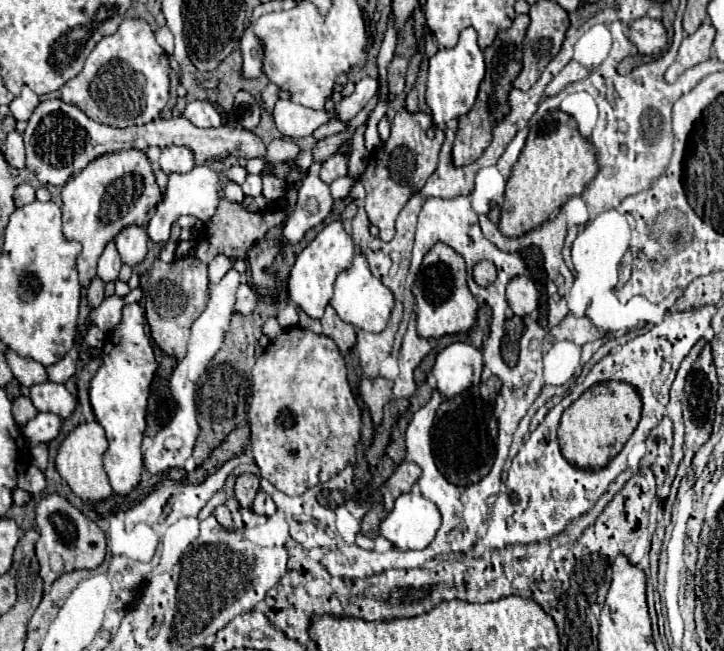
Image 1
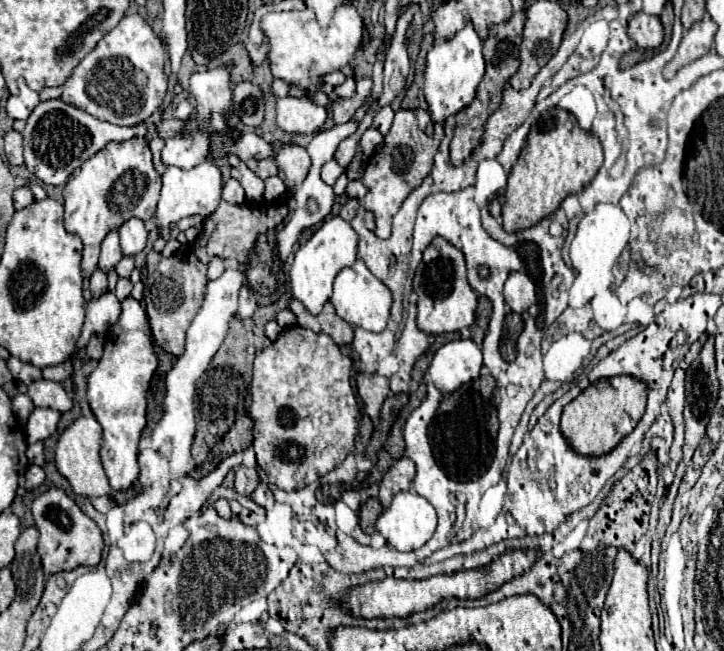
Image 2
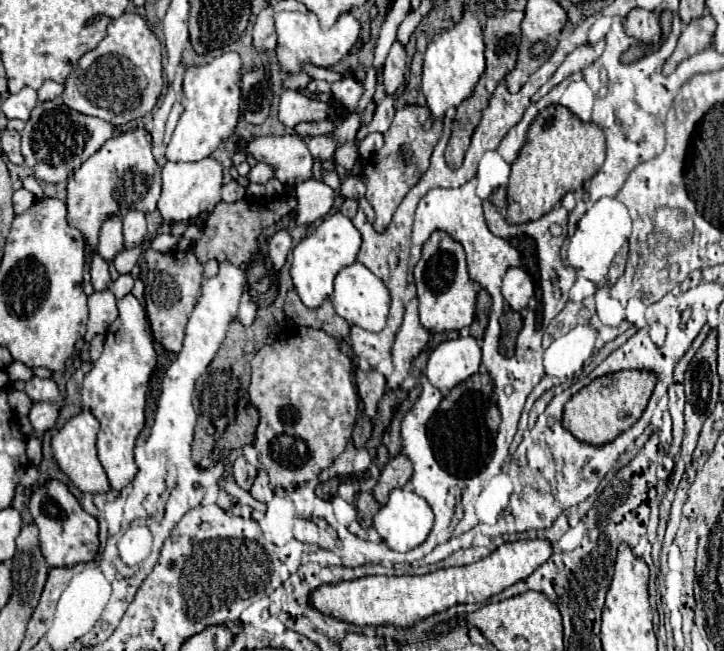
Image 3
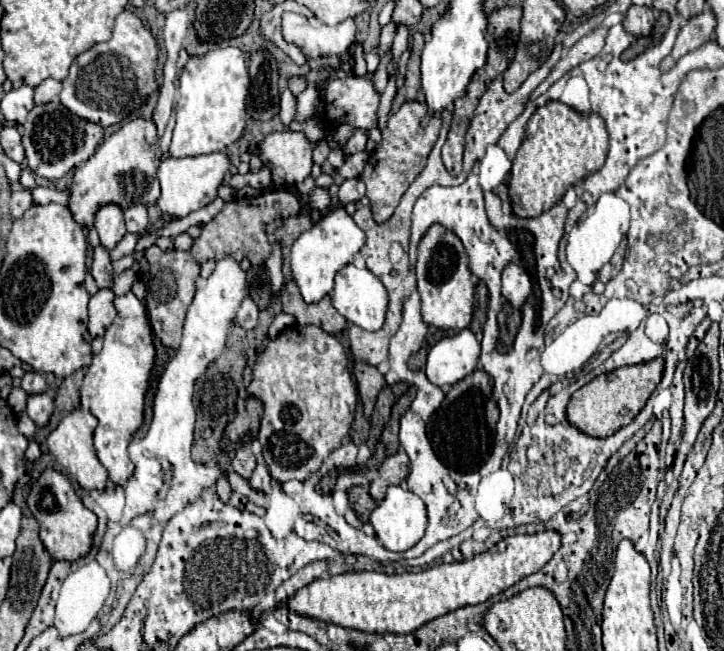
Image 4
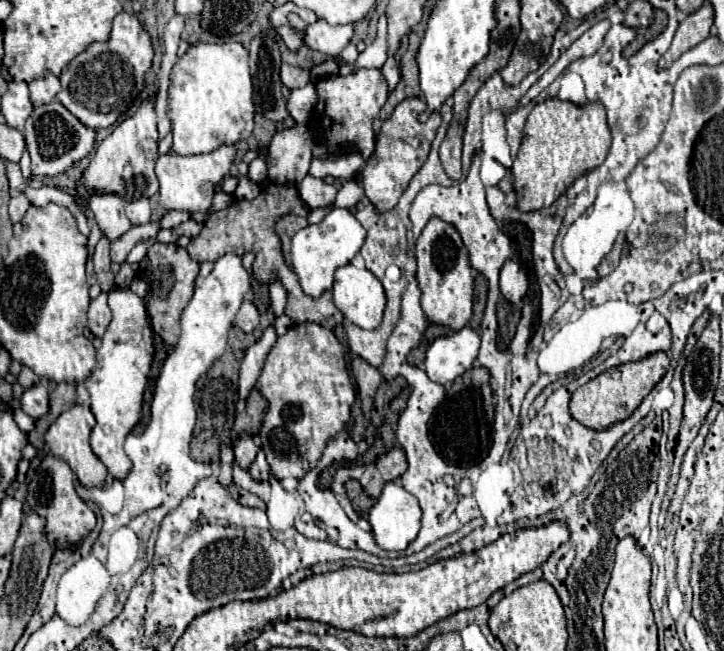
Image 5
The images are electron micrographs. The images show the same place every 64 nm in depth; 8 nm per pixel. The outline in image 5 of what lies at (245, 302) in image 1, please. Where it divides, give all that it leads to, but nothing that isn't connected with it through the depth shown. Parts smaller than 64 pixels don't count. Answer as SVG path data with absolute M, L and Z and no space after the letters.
M246 300L236 314L236 326L244 332L252 332L258 326L258 322L260 322L260 314L258 314L254 302Z

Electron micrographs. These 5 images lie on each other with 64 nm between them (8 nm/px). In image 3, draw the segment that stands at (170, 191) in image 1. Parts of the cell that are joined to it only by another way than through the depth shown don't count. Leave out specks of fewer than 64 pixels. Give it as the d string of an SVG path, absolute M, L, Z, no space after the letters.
M204 158L192 164L166 162L166 166L162 168L162 196L158 200L162 220L170 224L188 220L202 212L212 212L214 206L220 202L220 188L222 188L222 164L212 158Z

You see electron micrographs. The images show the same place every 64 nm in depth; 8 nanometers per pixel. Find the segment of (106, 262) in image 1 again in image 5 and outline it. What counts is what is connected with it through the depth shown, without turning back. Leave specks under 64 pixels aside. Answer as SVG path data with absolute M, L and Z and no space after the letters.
M92 194L90 210L92 210L94 220L100 226L102 234L110 242L118 240L128 228L132 228L132 224L128 222L128 218L124 214L124 200L116 198L116 194L106 194L106 196Z

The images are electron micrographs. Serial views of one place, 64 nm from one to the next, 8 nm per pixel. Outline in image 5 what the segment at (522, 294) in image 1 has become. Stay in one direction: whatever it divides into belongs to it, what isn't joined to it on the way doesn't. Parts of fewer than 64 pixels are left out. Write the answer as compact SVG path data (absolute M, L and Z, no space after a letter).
M508 260L500 270L500 292L514 304L520 302L528 292L528 278L514 260Z

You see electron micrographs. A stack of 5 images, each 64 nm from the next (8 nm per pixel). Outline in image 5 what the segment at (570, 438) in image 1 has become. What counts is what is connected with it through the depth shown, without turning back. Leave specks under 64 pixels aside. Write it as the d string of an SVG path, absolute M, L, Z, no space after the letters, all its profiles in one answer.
M656 352L644 360L622 364L610 368L590 380L588 384L580 386L570 400L570 414L580 424L592 430L606 430L616 422L622 422L632 416L632 412L640 406L640 402L650 394L650 390L662 380L668 370L668 356L664 352Z

